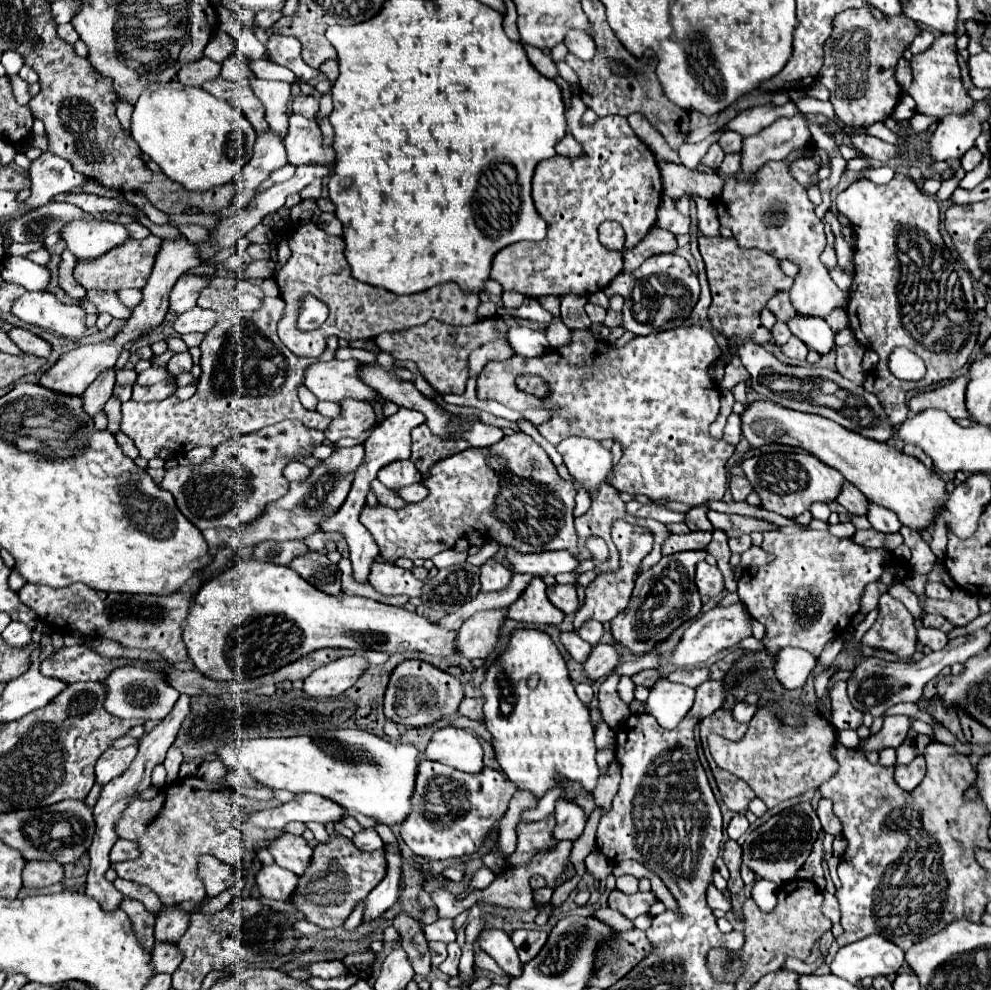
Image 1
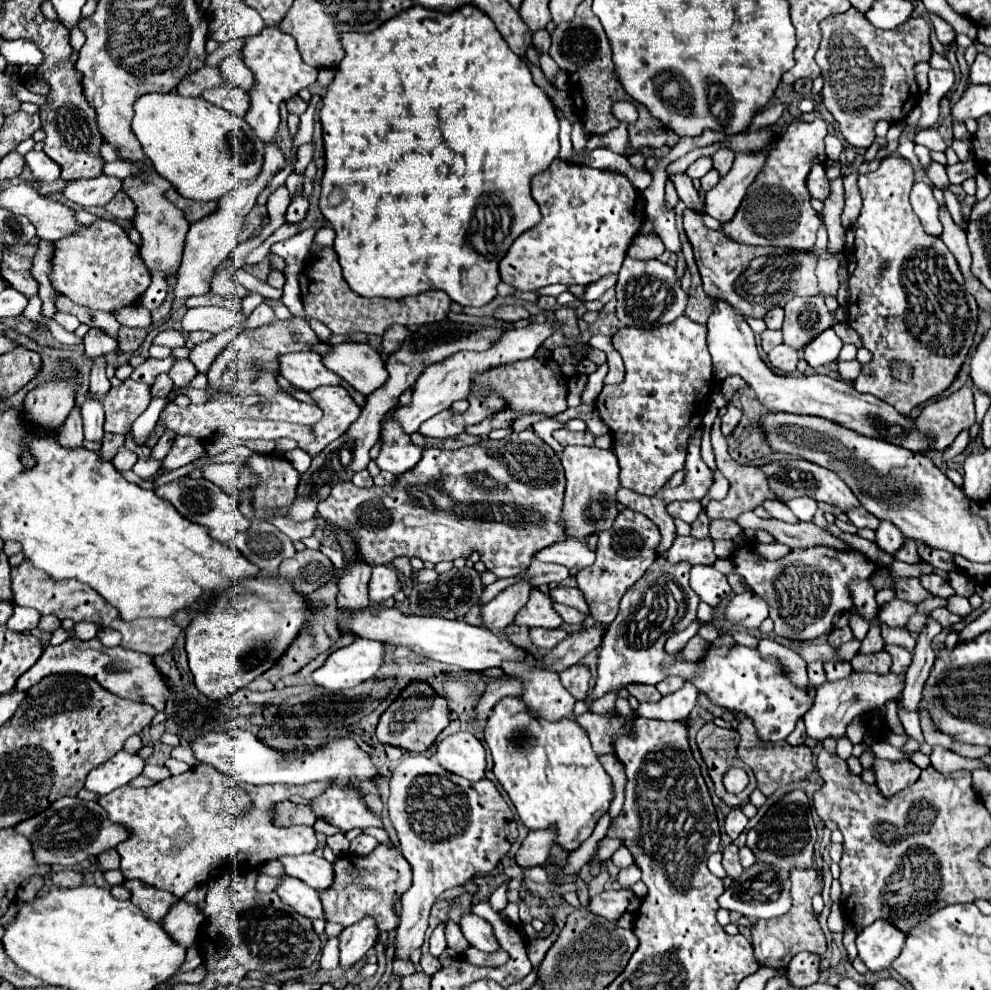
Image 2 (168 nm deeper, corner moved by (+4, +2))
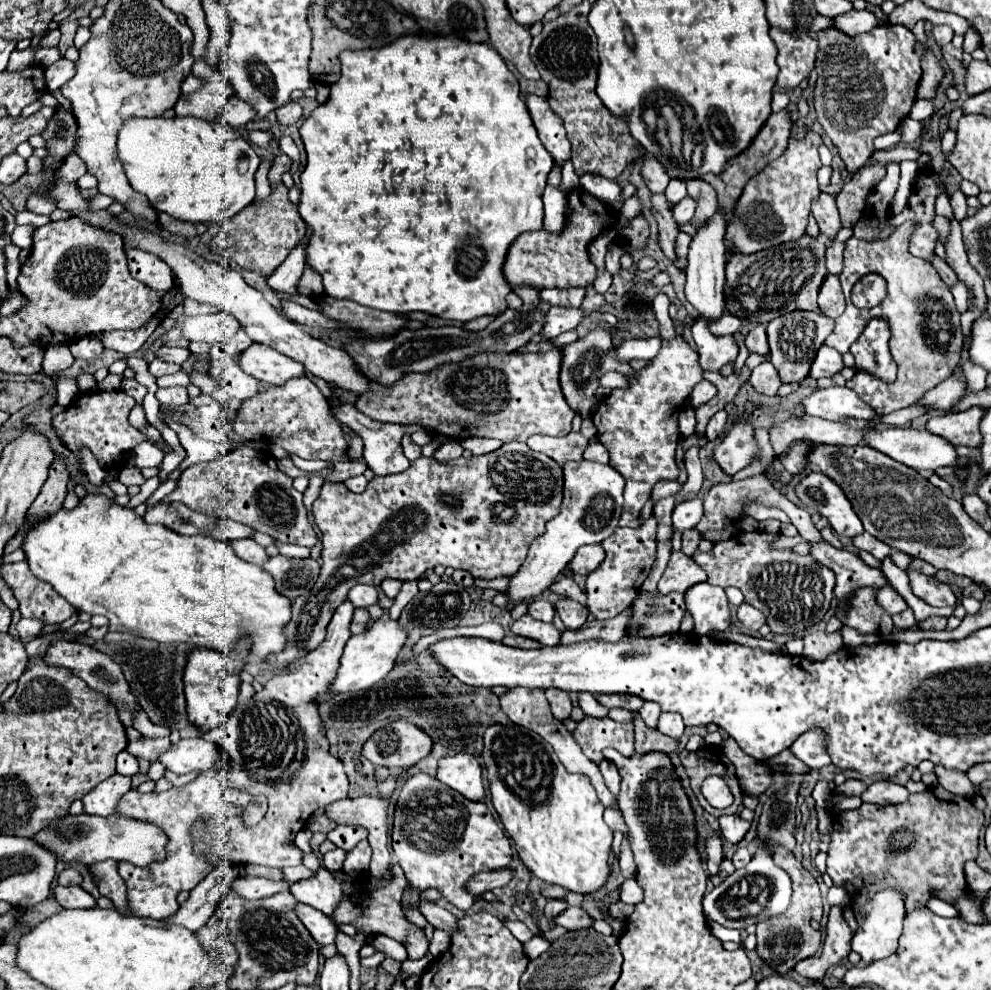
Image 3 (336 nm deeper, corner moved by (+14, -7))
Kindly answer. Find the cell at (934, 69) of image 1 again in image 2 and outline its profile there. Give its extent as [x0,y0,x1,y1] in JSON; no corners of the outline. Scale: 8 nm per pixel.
[931,15,955,43]

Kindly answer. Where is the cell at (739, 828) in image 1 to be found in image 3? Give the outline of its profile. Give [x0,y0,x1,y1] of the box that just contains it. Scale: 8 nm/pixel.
[719,814,751,844]

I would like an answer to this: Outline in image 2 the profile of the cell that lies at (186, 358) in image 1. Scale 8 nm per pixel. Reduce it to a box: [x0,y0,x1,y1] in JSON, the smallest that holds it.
[169,359,197,387]

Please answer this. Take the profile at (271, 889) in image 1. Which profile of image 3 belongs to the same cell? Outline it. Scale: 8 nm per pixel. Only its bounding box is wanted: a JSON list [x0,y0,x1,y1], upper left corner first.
[295,904,339,946]

